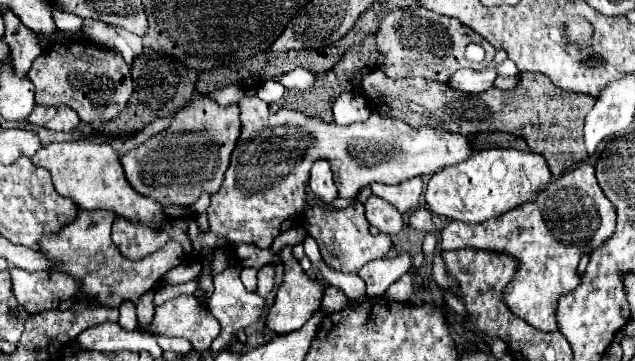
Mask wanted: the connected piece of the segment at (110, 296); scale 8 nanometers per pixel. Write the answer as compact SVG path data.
M78 208L76 218L60 228L60 232L52 232L52 236L44 236L40 240L40 252L56 264L54 270L64 272L72 276L78 284L78 294L74 296L74 302L86 300L88 304L104 306L104 308L120 308L124 300L136 304L144 292L150 292L154 288L154 282L160 280L170 268L182 264L184 252L178 244L166 244L156 254L150 254L142 260L128 260L122 256L122 252L116 248L116 244L110 238L110 226L114 222L116 214L108 210L84 210Z

